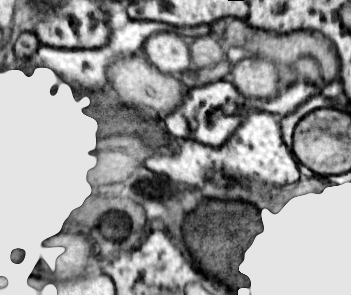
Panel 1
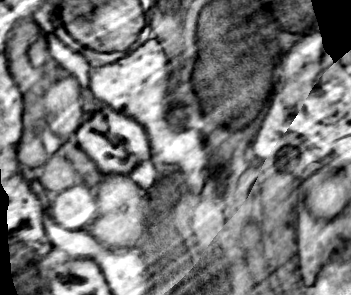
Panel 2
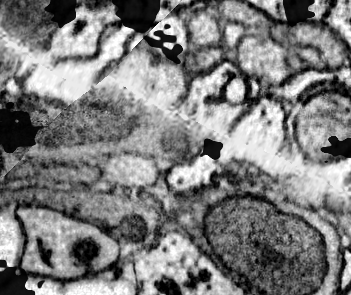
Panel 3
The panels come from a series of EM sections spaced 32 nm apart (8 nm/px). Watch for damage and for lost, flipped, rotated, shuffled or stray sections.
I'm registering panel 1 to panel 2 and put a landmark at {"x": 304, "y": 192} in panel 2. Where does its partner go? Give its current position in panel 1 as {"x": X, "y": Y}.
{"x": 74, "y": 235}

